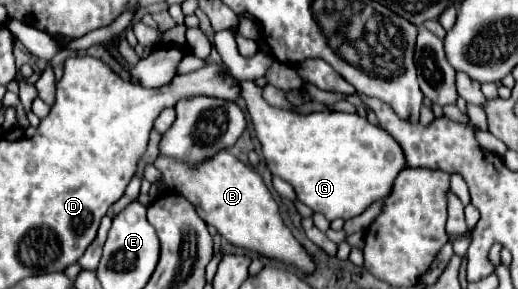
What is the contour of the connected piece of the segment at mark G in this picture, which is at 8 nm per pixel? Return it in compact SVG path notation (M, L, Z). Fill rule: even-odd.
M241 82L241 86L271 174L289 182L297 198L313 212L325 214L327 220L349 220L363 214L373 202L391 194L397 174L407 168L399 142L359 114L299 114L287 108L273 108L265 102L261 86L255 82Z

